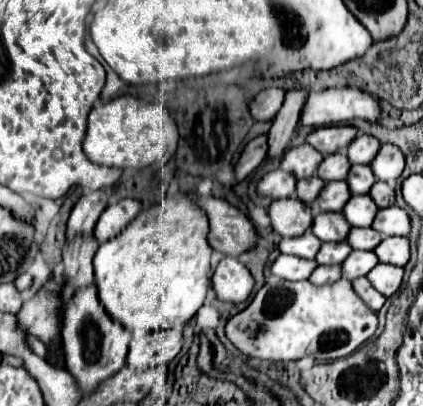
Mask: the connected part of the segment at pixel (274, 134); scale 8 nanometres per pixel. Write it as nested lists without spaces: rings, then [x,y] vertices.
[[[291,90],[285,94],[283,108],[277,112],[273,126],[267,134],[269,136],[269,156],[281,156],[285,152],[287,142],[297,128],[299,114],[303,108],[303,98],[305,98],[303,90]]]

